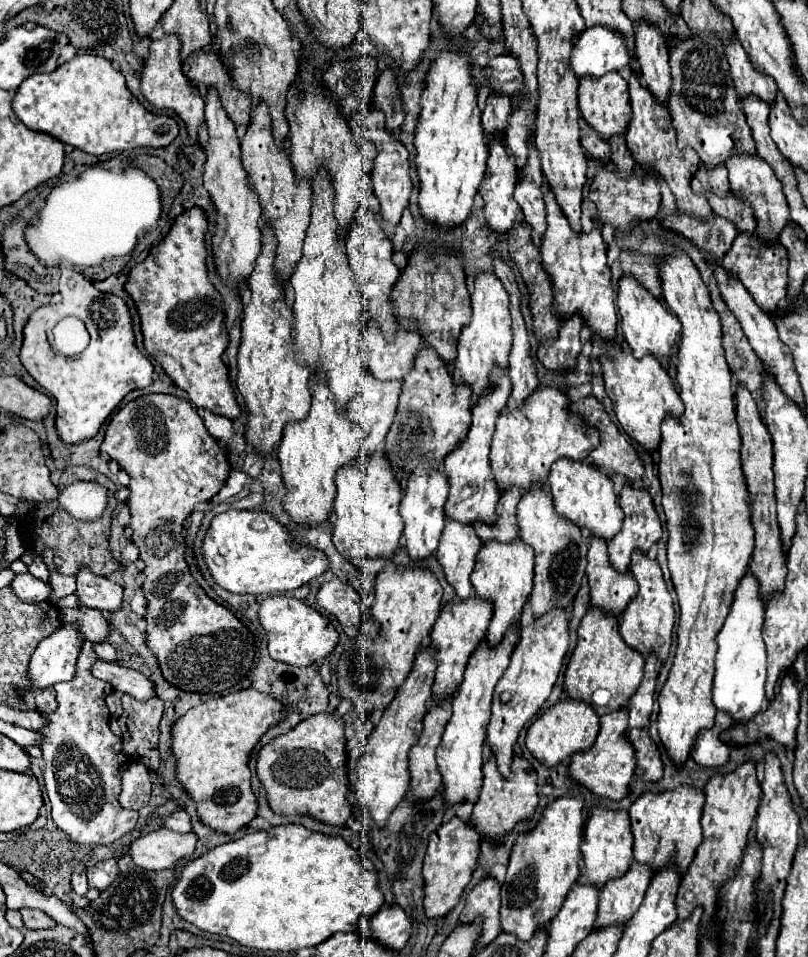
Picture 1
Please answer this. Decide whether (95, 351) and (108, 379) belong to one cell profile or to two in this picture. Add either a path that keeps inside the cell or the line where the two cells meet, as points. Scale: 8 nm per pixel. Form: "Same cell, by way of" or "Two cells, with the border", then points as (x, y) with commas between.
Same cell, by way of (99, 359), (109, 368)

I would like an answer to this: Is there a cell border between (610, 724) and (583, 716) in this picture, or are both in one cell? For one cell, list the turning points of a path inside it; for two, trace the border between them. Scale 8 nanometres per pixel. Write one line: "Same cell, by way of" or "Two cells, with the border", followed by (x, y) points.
Two cells, with the border (568, 761), (573, 755), (592, 748), (600, 731), (599, 717)

